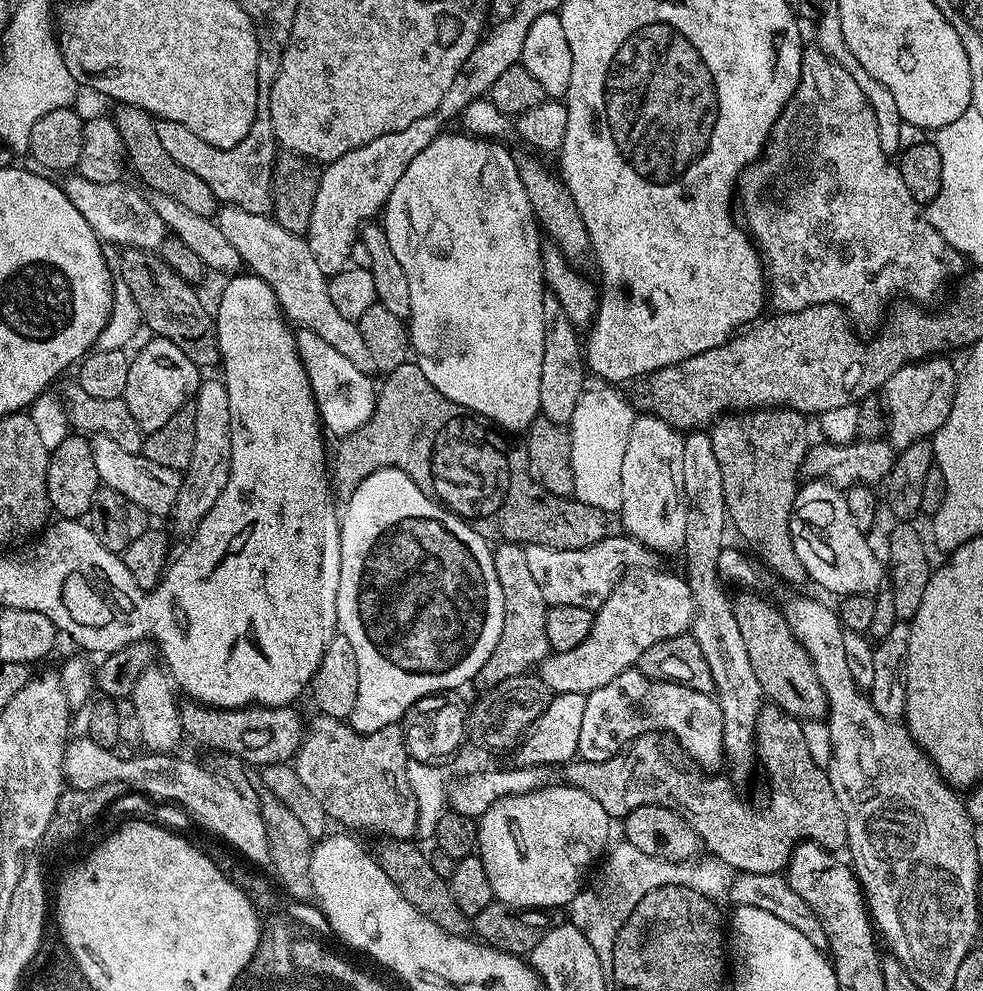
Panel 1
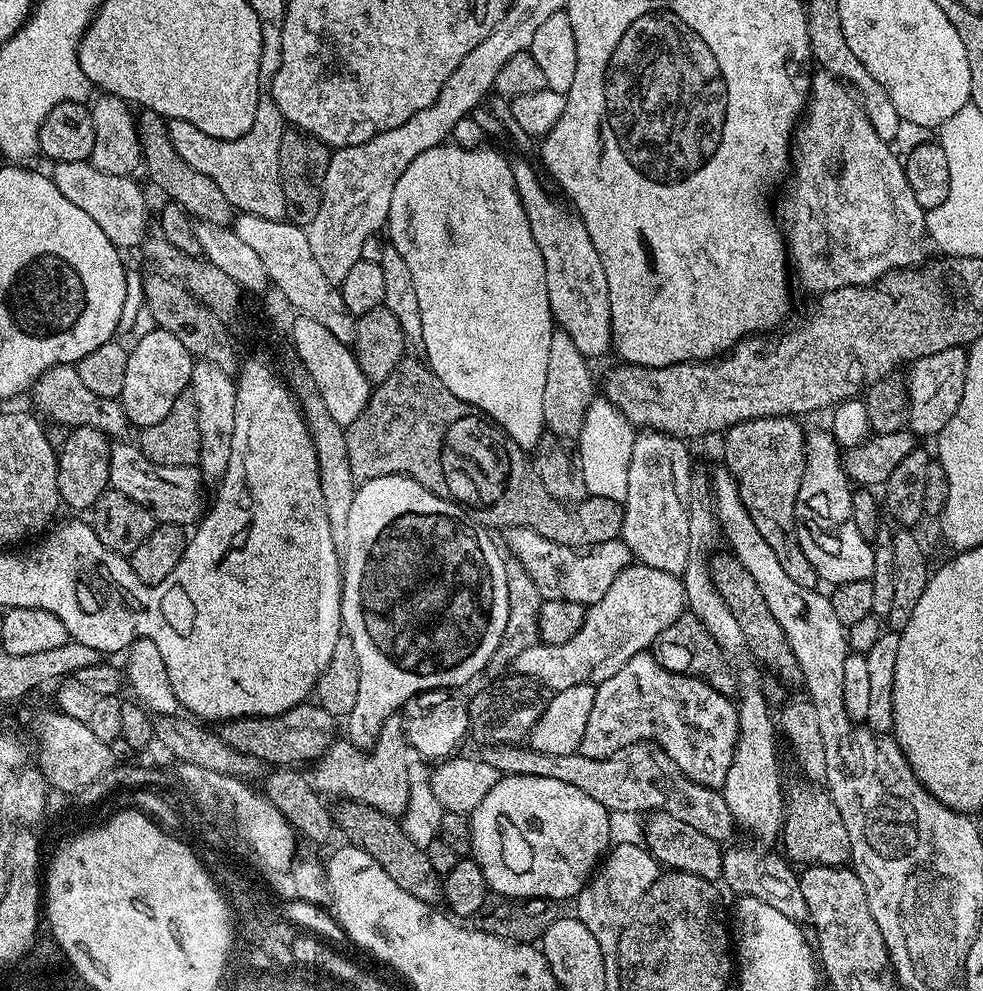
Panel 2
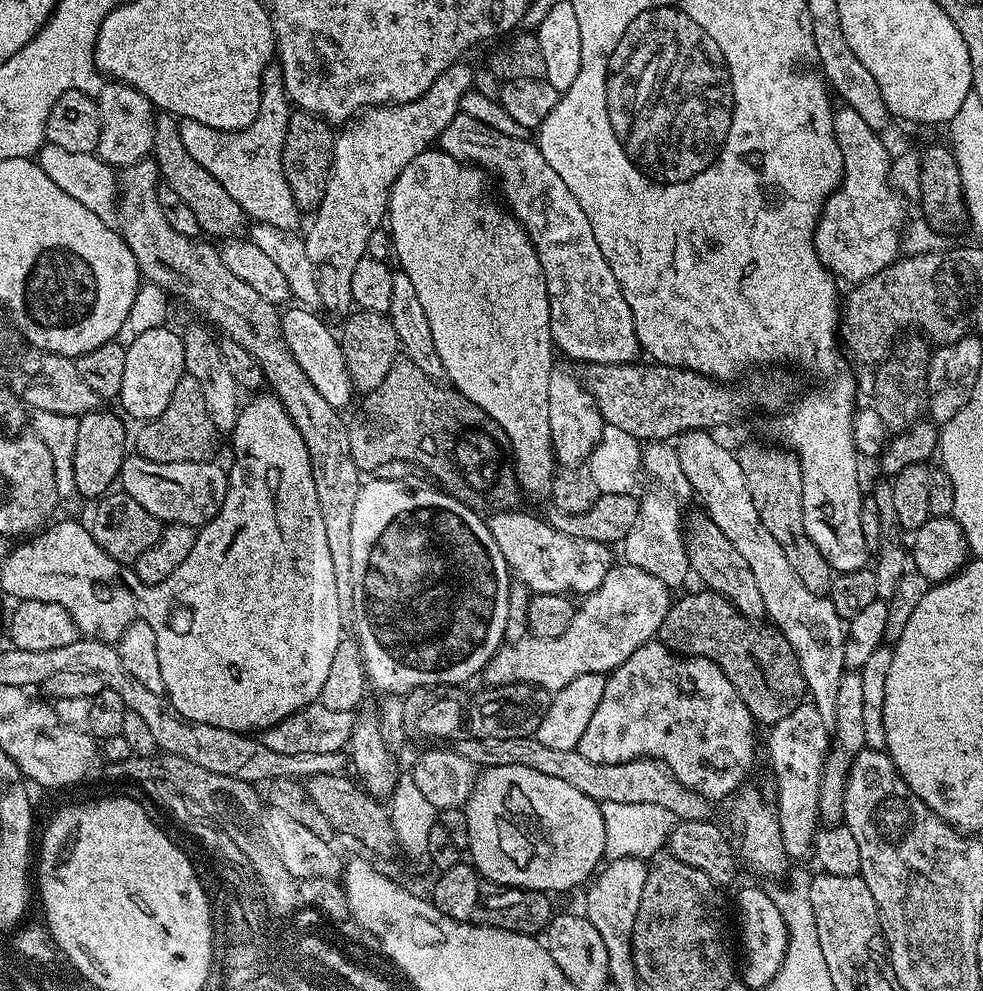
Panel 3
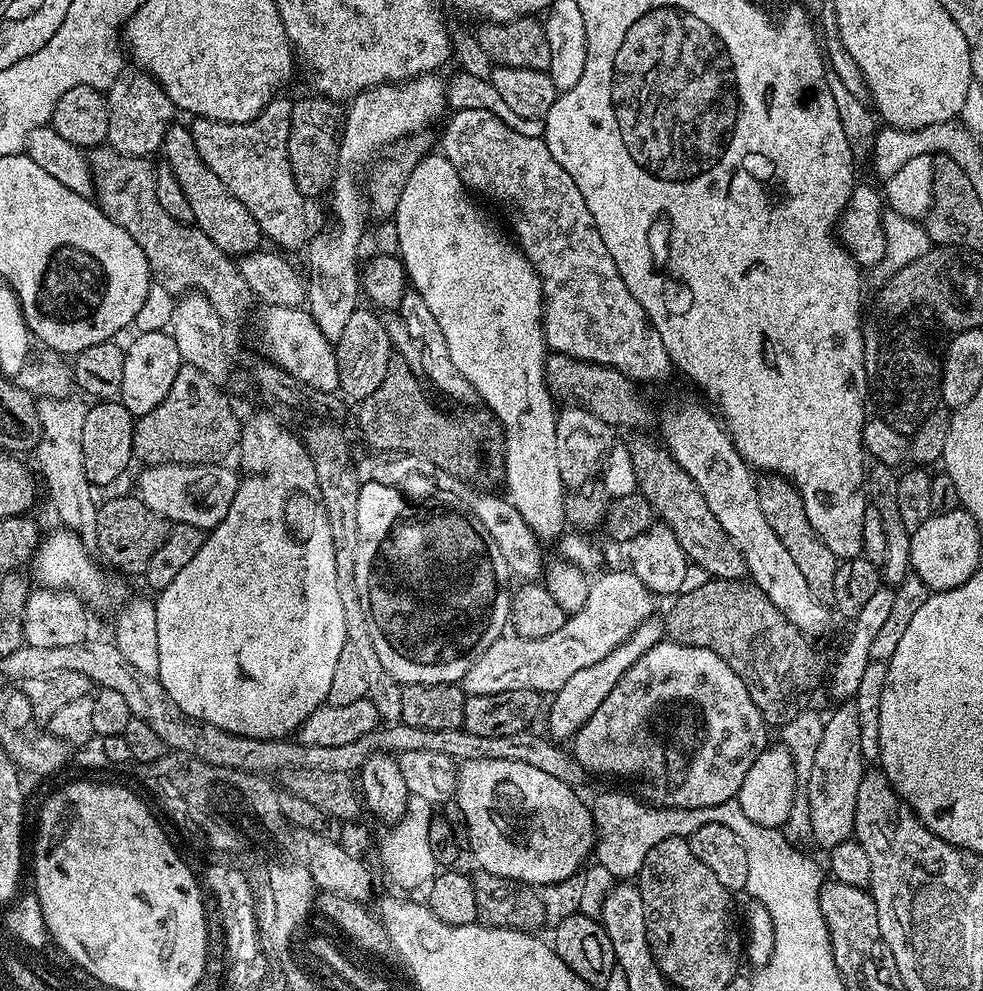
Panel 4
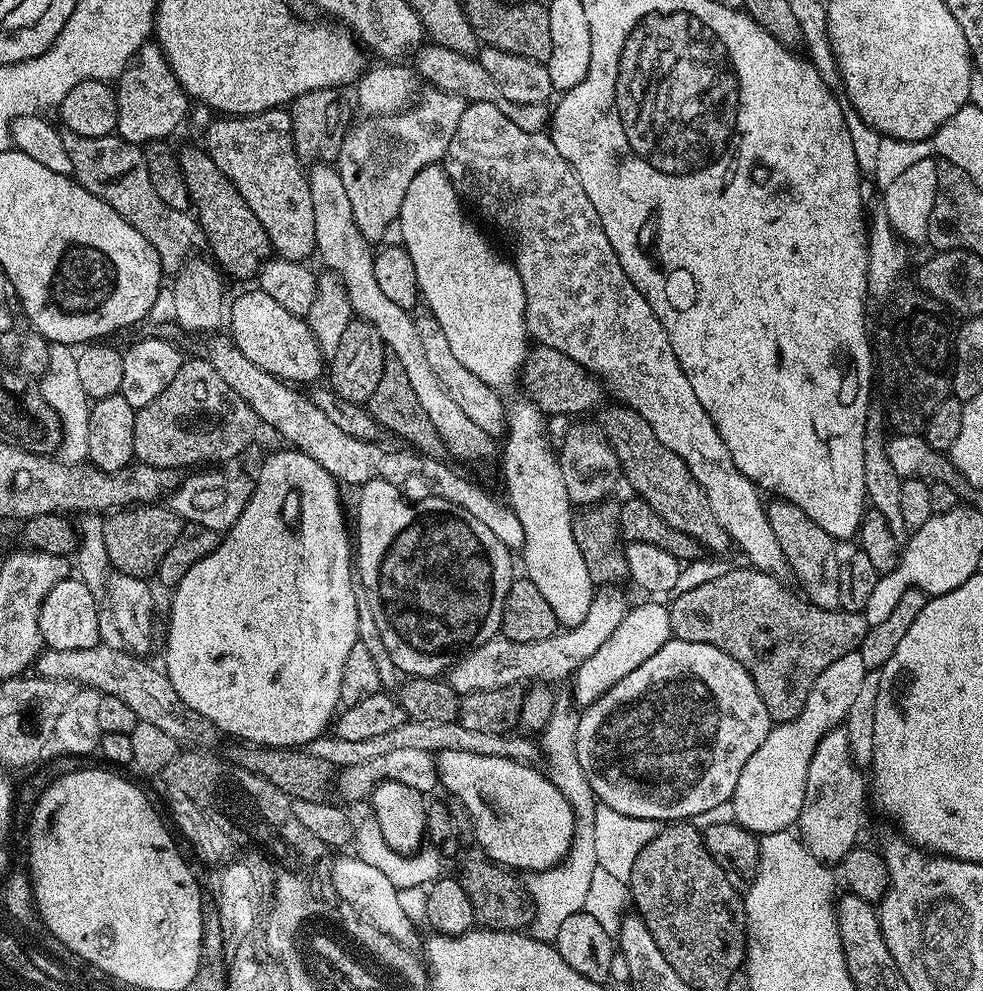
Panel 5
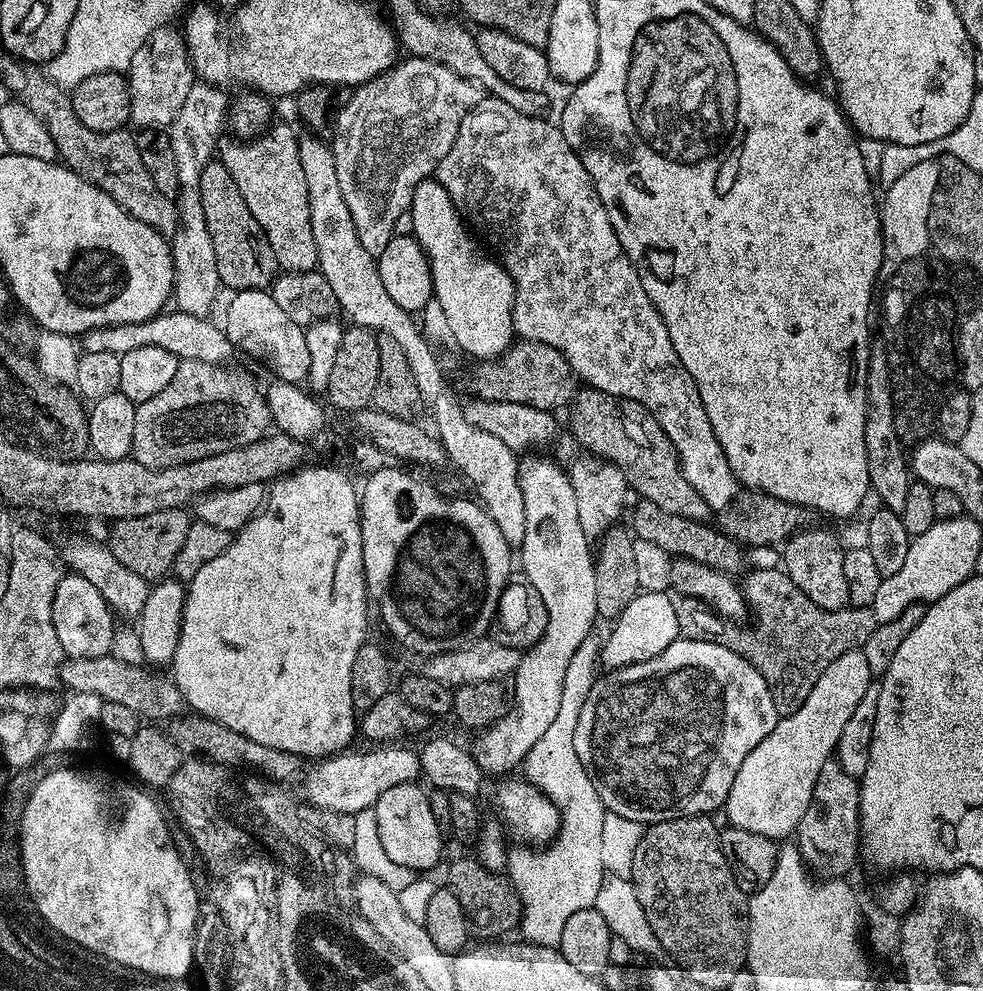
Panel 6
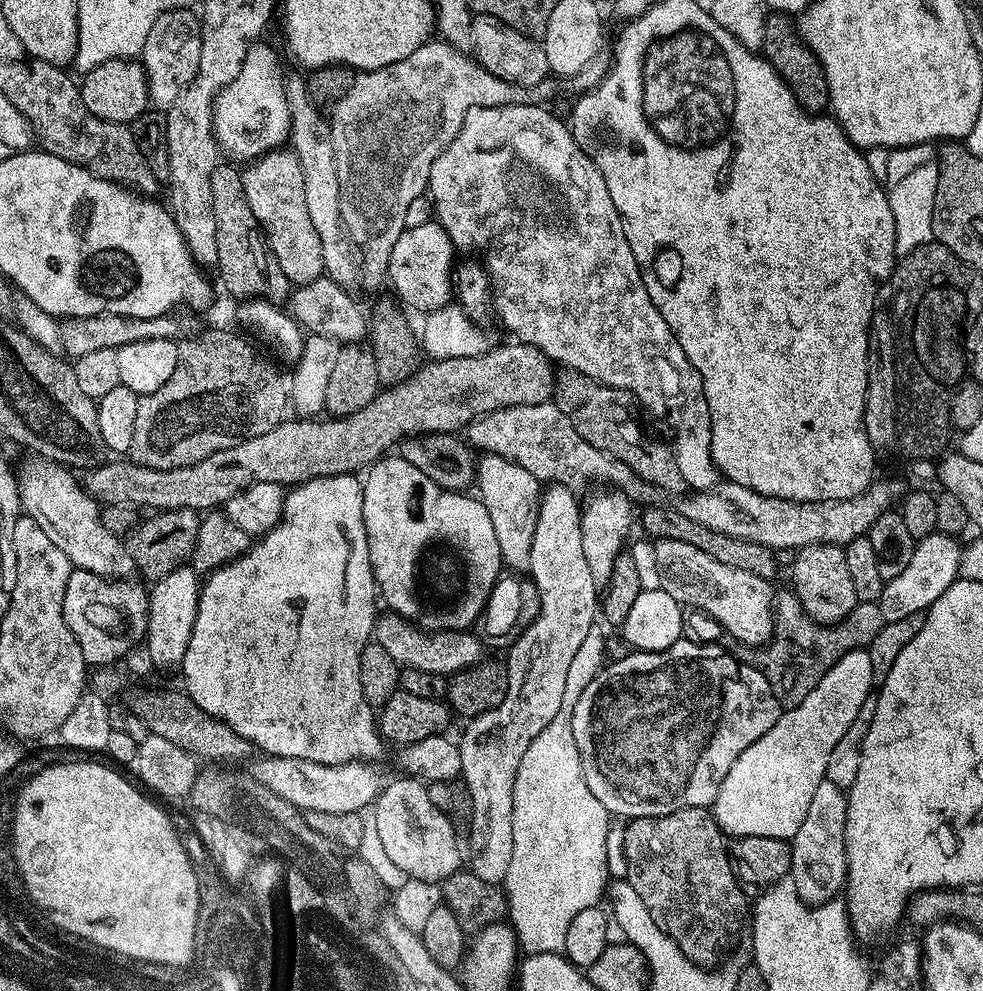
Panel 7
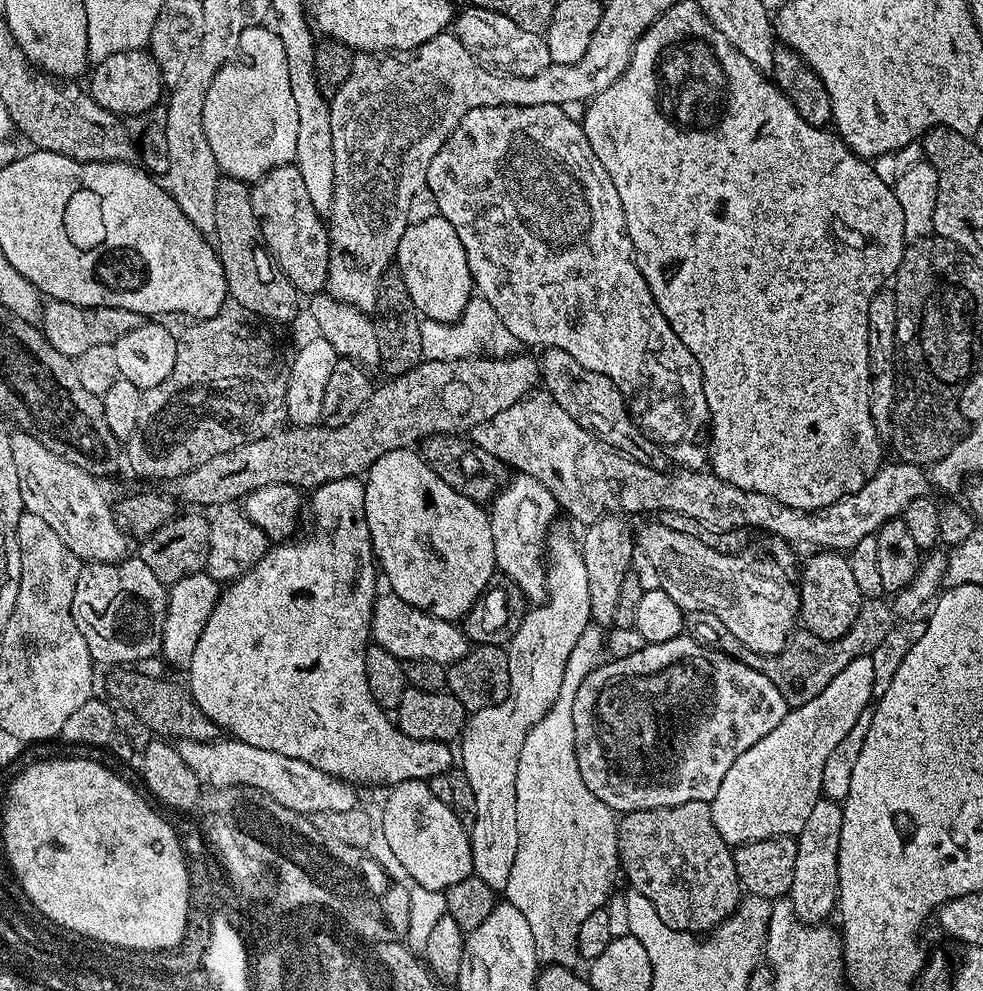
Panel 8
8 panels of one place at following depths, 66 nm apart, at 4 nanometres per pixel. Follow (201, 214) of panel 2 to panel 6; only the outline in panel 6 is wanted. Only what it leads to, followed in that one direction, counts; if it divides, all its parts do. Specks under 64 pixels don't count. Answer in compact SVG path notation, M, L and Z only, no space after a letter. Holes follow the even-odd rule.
M219 158L212 159L202 170L200 179L203 213L206 214L206 226L210 230L210 242L214 242L214 262L218 262L218 278L228 290L241 288L267 289L278 275L278 265L270 242L258 226L258 218L250 214L246 198L242 198L230 170L226 170Z

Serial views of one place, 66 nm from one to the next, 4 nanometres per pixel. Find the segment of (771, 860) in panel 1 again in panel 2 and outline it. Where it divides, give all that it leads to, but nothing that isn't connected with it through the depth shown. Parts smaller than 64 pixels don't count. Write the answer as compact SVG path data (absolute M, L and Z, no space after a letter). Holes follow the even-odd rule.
M645 742L631 744L606 758L586 758L581 752L570 754L542 754L523 743L490 744L481 747L479 759L490 762L494 770L505 776L537 776L555 778L557 782L567 782L578 790L590 794L594 802L602 802L609 813L630 811L637 814L665 812L694 830L702 830L717 842L725 842L732 836L734 821L724 801L723 791L707 788L682 774L670 758L657 744ZM800 782L796 786L800 796L796 796L796 800L786 800L782 827L783 855L792 862L808 860L804 862L809 865L821 864L831 868L847 865L852 859L850 833L846 830L846 822L842 822L838 806L834 806L831 794L812 782Z

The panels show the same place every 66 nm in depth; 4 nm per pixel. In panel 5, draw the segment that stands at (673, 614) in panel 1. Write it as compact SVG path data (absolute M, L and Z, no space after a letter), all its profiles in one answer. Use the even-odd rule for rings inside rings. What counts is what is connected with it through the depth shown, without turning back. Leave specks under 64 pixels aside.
M616 586L601 587L593 595L586 618L582 618L582 622L578 622L578 626L557 631L556 635L546 638L542 642L514 642L513 640L497 638L488 640L482 646L463 653L446 673L448 684L455 692L463 694L477 692L478 690L498 690L502 686L510 686L511 684L523 685L524 680L532 680L528 682L567 681L576 671L576 667L582 662L586 662L586 658L590 658L590 654L594 654L594 650L598 650L598 646L602 646L602 642L606 642L606 638L610 638L610 634L614 634L614 630L618 630L618 624L628 613L630 600L627 600L619 592L620 590Z

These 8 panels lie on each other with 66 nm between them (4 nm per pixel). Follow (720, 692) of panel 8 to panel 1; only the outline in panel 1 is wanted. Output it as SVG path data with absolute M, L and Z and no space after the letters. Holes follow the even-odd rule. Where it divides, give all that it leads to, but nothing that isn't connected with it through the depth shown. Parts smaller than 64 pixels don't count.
M627 668L614 682L598 686L598 690L587 693L586 711L582 717L582 731L578 734L577 757L590 762L606 762L614 754L623 750L634 738L647 732L666 732L682 746L682 750L696 765L705 770L716 770L720 763L725 763L724 754L724 719L720 701L715 695L699 692L685 684L676 684L673 680L649 680L639 668Z

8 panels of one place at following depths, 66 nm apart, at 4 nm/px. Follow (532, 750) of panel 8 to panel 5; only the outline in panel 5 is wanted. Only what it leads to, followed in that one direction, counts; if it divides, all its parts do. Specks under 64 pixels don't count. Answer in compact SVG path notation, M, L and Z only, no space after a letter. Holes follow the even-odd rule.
M557 699L552 705L550 718L538 736L543 763L548 763L547 778L554 786L558 786L558 790L562 792L566 802L570 802L576 815L576 829L568 855L560 863L547 868L544 872L531 873L526 880L526 887L536 911L530 925L531 935L537 940L549 942L555 942L558 938L558 930L562 930L562 922L566 922L570 914L583 909L587 888L590 887L590 878L597 868L594 852L594 814L598 801L582 766L578 763L577 719L571 699Z

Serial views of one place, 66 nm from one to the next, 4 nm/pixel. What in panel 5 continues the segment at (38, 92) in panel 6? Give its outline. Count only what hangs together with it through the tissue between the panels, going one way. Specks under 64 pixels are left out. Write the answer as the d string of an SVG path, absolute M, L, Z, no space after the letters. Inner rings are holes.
M65 131L63 136L66 152L70 154L73 179L96 197L102 198L128 222L159 254L161 269L169 274L182 268L196 246L205 243L199 221L189 212L174 210L162 202L151 185L150 172L146 167L143 149L126 143L113 134L102 138L85 138Z

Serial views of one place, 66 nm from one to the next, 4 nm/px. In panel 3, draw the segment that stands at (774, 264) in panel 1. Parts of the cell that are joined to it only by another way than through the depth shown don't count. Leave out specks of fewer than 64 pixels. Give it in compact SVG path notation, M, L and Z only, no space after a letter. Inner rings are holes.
M847 106L837 107L832 121L844 159L844 176L820 212L816 253L833 276L859 282L878 274L901 255L906 200L889 180L890 157L879 135Z

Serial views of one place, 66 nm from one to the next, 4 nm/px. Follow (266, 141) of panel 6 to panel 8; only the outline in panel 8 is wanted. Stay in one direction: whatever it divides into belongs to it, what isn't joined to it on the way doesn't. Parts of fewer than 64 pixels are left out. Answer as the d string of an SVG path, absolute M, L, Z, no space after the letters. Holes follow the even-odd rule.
M295 163L270 170L263 180L251 185L251 190L254 214L260 223L262 238L282 274L290 278L301 294L323 293L328 283L328 260L334 254L330 247L330 232L325 217L314 210L314 202L310 202L310 194Z

